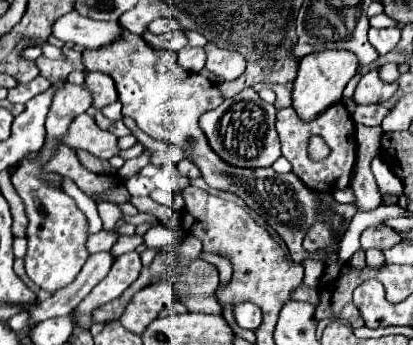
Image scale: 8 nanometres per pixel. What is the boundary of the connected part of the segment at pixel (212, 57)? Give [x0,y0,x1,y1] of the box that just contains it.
[205,44,245,80]

